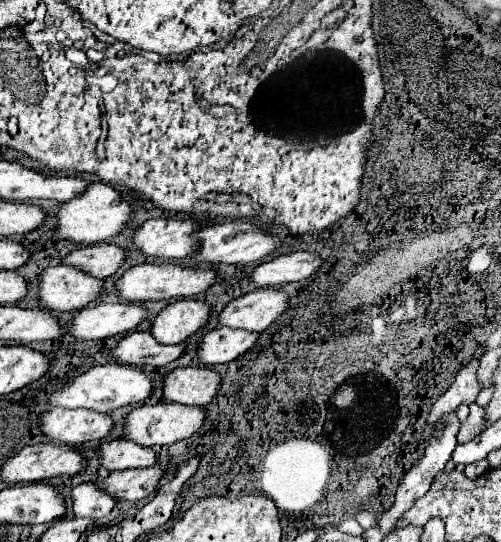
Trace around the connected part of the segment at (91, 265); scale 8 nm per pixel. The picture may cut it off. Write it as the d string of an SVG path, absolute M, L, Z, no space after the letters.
M93 244L81 250L73 250L65 262L73 264L77 268L83 268L87 274L95 276L95 278L109 278L113 276L121 264L127 260L127 252L121 246L115 244Z

